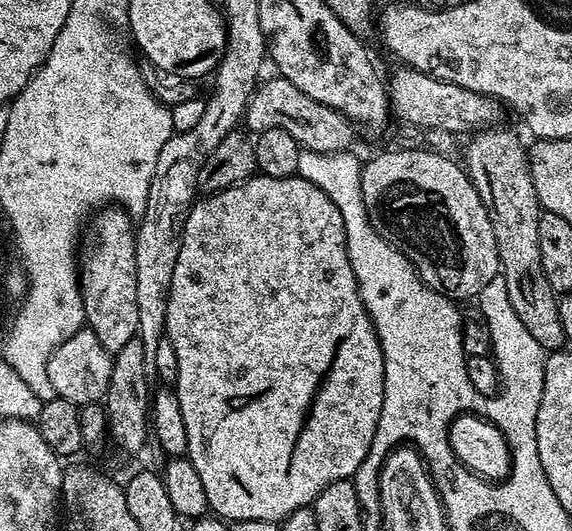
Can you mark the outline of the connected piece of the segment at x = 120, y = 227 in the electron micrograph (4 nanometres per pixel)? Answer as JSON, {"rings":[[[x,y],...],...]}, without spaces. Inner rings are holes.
{"rings":[[[117,205],[101,208],[89,220],[84,246],[80,251],[78,285],[82,288],[85,326],[96,333],[96,341],[100,341],[100,345],[111,353],[124,349],[124,345],[138,335],[135,228],[132,221],[130,225],[129,218],[131,216]]]}

